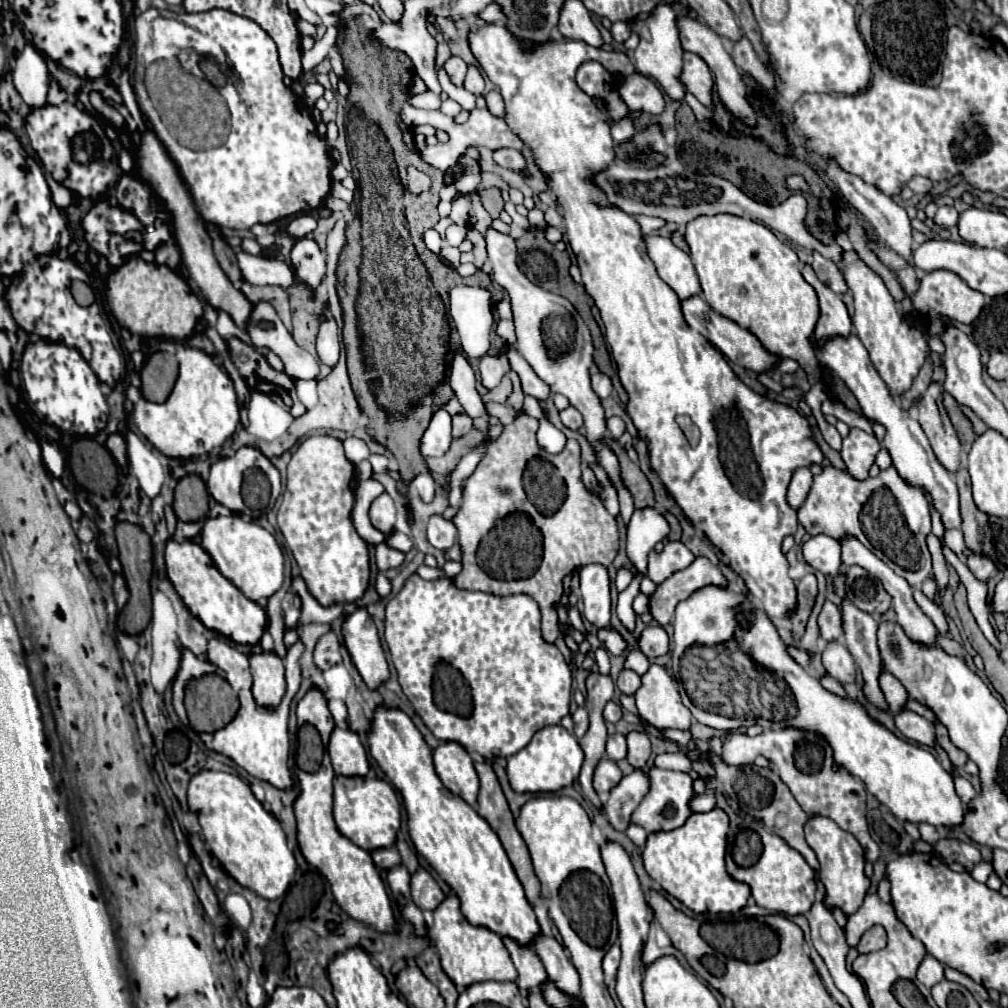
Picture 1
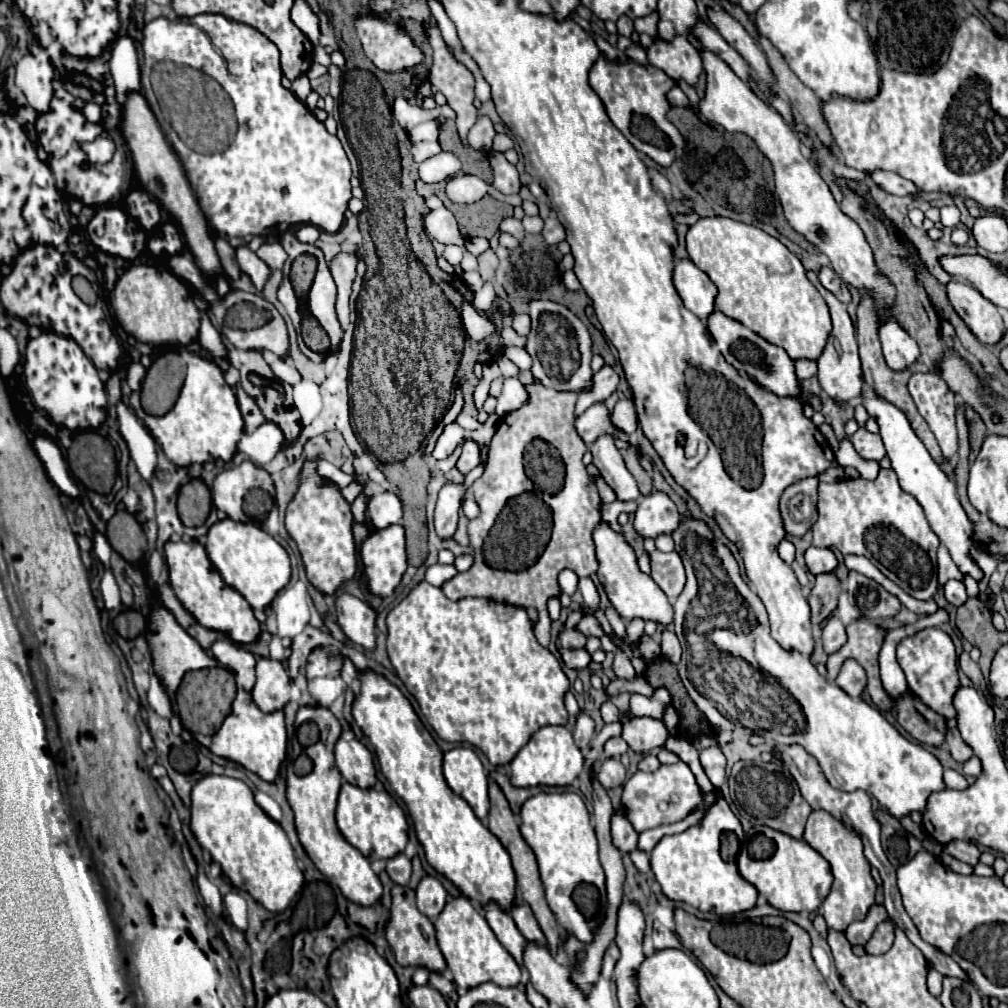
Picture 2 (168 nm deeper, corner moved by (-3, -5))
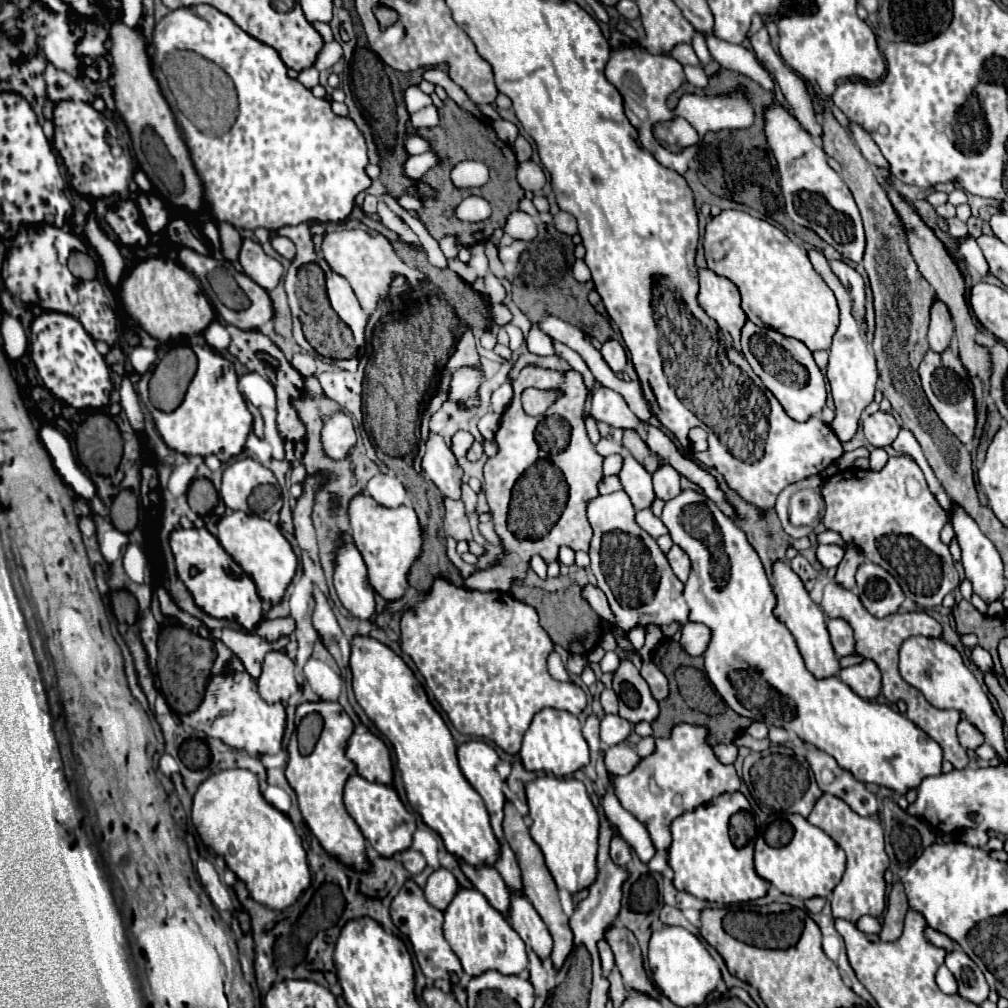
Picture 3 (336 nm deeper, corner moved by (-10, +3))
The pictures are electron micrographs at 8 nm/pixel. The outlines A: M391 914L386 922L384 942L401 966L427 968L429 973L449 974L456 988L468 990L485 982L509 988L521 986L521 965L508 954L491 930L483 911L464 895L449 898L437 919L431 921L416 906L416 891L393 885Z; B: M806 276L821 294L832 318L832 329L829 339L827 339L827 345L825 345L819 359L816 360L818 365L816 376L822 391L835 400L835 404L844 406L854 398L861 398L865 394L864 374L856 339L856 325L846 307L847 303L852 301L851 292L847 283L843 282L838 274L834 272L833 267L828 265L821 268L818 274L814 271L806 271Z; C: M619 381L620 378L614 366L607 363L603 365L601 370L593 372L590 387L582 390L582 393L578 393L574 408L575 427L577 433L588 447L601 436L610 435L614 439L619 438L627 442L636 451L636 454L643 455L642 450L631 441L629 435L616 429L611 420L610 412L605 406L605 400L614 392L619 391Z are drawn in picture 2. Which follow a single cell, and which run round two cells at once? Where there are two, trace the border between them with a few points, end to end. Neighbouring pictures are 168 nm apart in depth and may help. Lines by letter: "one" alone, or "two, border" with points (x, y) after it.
A: two, border (434, 921), (435, 939), (444, 958), (447, 971)
B: two, border (818, 274), (820, 283), (846, 304)
C: two, border (604, 401), (596, 401), (576, 417)

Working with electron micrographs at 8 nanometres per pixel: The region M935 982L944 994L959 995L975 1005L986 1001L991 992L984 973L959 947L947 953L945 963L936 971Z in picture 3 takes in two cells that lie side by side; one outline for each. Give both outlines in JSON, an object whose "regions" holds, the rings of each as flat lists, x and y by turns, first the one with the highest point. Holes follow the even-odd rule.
{"regions":[[[957,947,954,953,947,953,945,964,957,982,957,995,967,1002,980,1005,988,998,991,990,985,980,984,973,962,949]],[[945,963,936,971,935,982,944,994,957,995,957,982]]]}

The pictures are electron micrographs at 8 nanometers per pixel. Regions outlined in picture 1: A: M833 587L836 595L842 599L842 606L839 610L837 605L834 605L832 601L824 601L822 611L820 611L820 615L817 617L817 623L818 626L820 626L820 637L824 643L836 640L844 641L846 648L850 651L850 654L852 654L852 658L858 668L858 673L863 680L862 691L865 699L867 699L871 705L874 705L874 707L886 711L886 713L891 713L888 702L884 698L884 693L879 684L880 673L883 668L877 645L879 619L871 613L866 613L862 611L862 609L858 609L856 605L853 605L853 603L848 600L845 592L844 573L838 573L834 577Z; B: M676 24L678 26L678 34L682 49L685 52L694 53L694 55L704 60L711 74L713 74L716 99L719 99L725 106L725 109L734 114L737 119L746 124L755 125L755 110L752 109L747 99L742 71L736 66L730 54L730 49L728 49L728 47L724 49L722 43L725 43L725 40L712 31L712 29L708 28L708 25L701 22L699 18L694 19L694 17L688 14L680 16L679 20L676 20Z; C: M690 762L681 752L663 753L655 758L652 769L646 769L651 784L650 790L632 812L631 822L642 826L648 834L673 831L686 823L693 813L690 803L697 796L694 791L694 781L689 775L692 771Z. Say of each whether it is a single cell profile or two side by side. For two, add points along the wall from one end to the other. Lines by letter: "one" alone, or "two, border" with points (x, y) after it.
A: two, border (839, 610), (841, 625), (843, 640)
B: one
C: two, border (654, 766), (680, 770), (688, 774)

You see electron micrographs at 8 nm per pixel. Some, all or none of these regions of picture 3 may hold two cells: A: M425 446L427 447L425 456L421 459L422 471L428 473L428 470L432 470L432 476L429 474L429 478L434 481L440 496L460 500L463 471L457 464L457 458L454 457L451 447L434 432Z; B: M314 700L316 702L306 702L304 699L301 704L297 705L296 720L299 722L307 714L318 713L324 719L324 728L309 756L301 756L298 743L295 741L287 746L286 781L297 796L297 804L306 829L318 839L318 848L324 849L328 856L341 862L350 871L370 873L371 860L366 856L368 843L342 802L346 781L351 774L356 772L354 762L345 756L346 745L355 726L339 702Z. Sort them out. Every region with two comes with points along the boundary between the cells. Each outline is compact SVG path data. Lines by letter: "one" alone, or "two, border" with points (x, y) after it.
A: one
B: one

